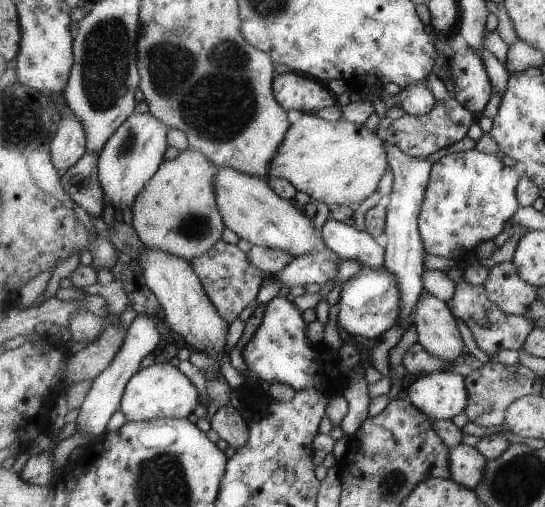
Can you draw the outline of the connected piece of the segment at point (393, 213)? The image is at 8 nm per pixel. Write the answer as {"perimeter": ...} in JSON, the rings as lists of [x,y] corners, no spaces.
{"perimeter":[[[381,137],[385,150],[389,157],[389,165],[394,173],[394,184],[391,194],[388,195],[387,203],[387,226],[385,235],[387,236],[387,252],[385,253],[385,266],[399,277],[401,287],[401,304],[403,312],[399,322],[406,321],[418,304],[418,297],[425,289],[423,273],[428,269],[425,265],[427,251],[421,238],[419,228],[419,215],[421,214],[427,187],[430,181],[433,165],[430,159],[413,158],[406,155],[397,145],[387,142]]]}

